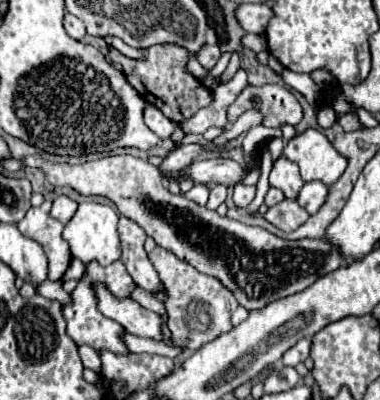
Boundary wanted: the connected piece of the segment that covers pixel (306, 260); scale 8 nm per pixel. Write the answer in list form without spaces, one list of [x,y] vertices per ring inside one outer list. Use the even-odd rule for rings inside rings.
[[[39,155],[25,157],[21,161],[27,167],[43,169],[47,179],[53,185],[69,185],[75,191],[79,191],[81,195],[103,195],[103,197],[111,199],[117,205],[119,213],[133,219],[141,229],[145,229],[145,233],[149,237],[153,237],[159,247],[167,249],[169,253],[173,253],[181,261],[191,263],[197,271],[217,277],[227,289],[233,291],[239,305],[243,305],[249,311],[261,309],[261,307],[265,307],[267,303],[271,303],[275,299],[281,299],[281,297],[287,297],[287,295],[293,295],[293,293],[299,293],[299,291],[307,289],[319,277],[323,277],[329,271],[339,269],[341,263],[343,263],[341,251],[333,243],[329,243],[327,239],[287,241],[287,239],[281,239],[281,237],[269,233],[263,227],[249,227],[249,225],[243,225],[243,223],[233,221],[229,217],[219,217],[215,211],[211,211],[207,207],[201,207],[201,205],[189,201],[183,195],[171,195],[169,189],[163,183],[163,177],[161,177],[159,169],[153,167],[149,161],[143,161],[143,159],[137,159],[137,157],[131,157],[131,155],[105,157],[105,159],[99,159],[99,161],[87,161],[83,165],[51,163],[51,161],[41,159]]]

